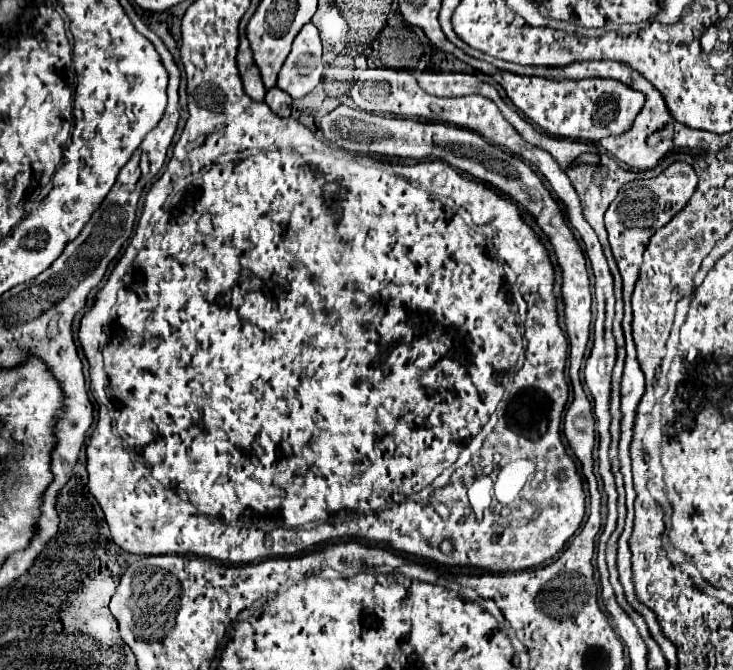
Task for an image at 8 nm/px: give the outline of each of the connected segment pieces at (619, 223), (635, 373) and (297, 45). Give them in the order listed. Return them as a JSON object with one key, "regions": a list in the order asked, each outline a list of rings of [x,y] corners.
{"regions":[[[[674,161],[670,167],[666,167],[658,177],[654,179],[636,179],[620,187],[616,199],[610,203],[606,215],[604,215],[604,227],[608,231],[608,241],[614,253],[614,259],[618,263],[620,275],[622,275],[622,293],[624,293],[624,337],[626,341],[632,341],[630,321],[632,321],[632,309],[630,309],[630,295],[640,271],[642,253],[652,237],[652,233],[660,227],[664,227],[692,197],[696,189],[698,177],[690,163],[686,161]]],[[[632,349],[632,357],[626,357],[622,381],[624,381],[624,389],[628,389],[628,409],[636,409],[640,397],[644,395],[644,373],[638,365],[636,349]]],[[[306,23],[300,29],[300,33],[296,35],[292,51],[286,57],[284,65],[282,65],[282,71],[278,75],[278,87],[282,91],[286,91],[292,99],[300,99],[300,97],[308,95],[320,83],[322,69],[324,69],[324,63],[322,63],[322,41],[320,41],[320,33],[318,33],[318,29],[316,29],[314,23]]]]}

